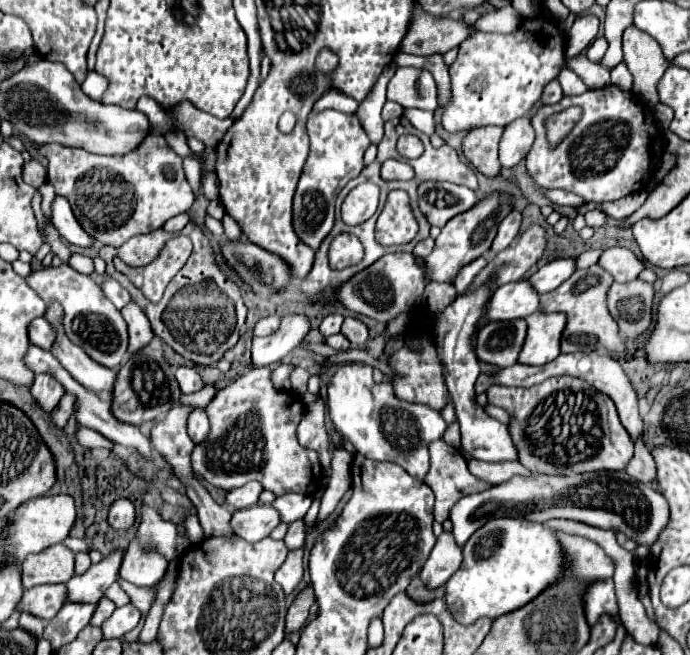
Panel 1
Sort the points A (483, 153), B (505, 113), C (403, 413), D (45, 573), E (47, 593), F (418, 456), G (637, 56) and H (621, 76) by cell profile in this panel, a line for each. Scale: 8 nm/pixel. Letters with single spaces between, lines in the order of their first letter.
A
B
C F
D
E
G
H

